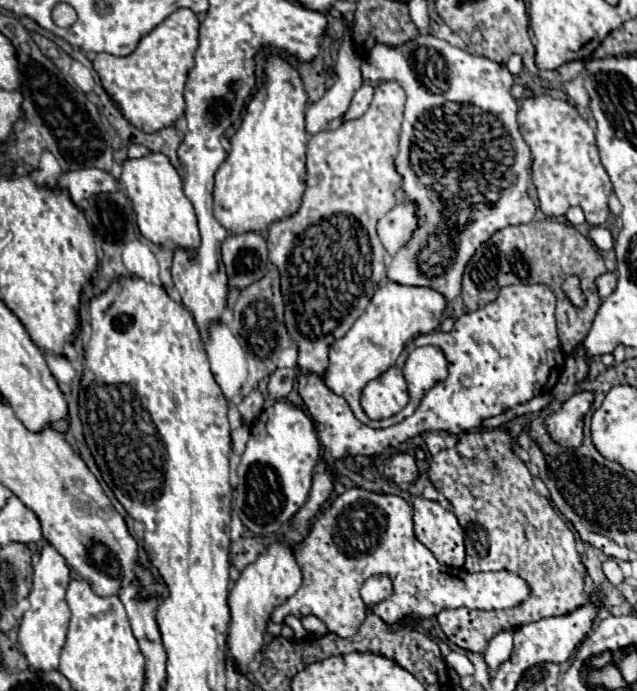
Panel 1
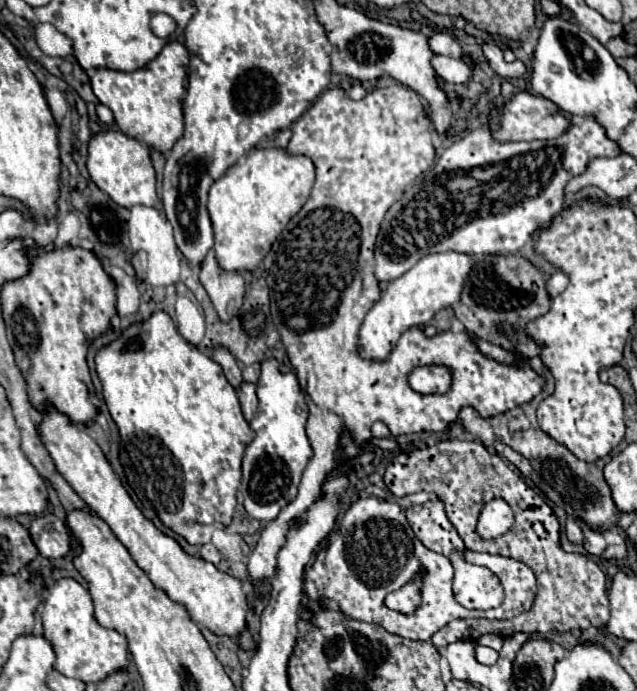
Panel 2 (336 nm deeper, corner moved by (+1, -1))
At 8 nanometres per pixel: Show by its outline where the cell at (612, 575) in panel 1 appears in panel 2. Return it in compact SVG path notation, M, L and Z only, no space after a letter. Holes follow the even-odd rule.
M574 520L566 522L566 538L572 544L584 544L584 532L582 532L582 528Z

